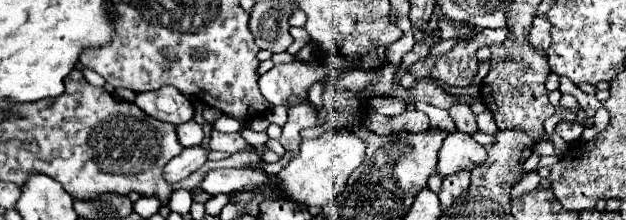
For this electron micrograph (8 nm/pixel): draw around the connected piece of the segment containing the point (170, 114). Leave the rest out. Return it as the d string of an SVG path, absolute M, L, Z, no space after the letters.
M164 86L154 92L136 94L134 104L142 108L148 116L154 116L156 120L170 122L176 126L188 122L194 116L192 102L174 86Z

